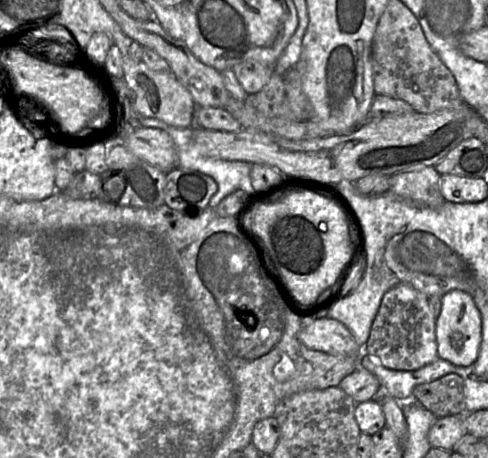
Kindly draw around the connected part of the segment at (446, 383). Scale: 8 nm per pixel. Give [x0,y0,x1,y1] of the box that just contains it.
[412,374,465,418]

